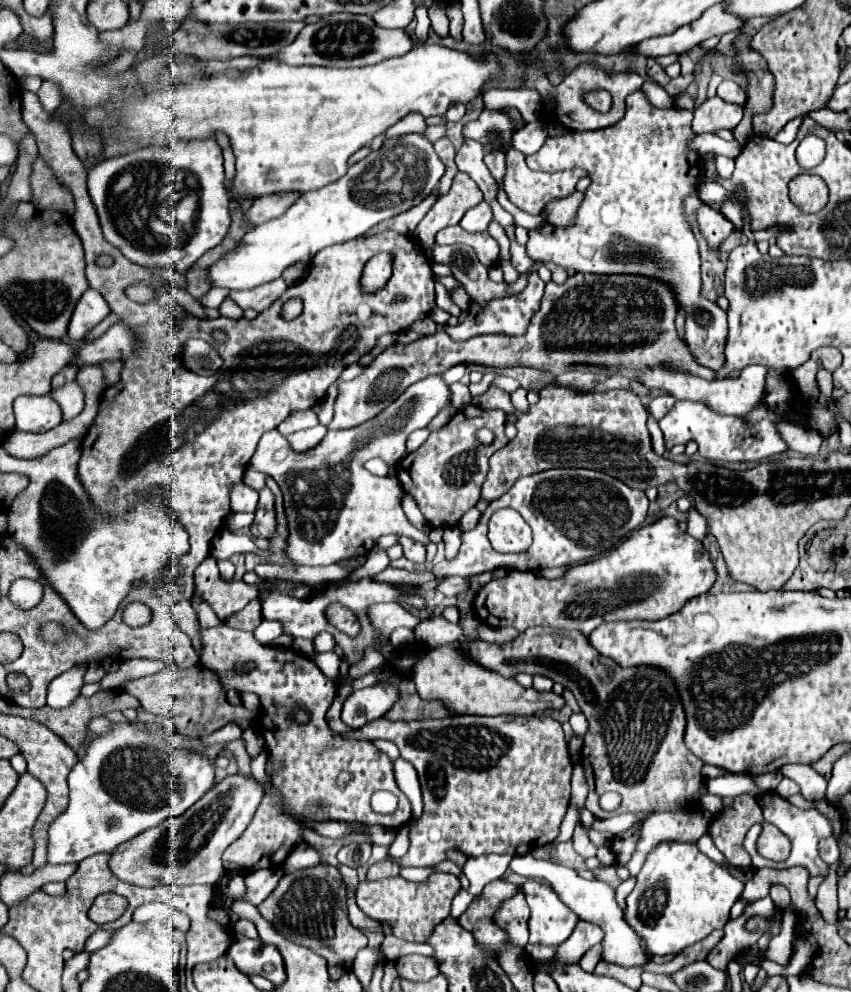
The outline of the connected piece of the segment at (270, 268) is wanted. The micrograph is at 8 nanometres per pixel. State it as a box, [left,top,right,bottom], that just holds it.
[210,135,444,291]

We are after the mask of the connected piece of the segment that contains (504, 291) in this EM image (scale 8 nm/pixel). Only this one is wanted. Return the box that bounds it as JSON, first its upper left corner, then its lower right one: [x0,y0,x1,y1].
[430,245,520,307]

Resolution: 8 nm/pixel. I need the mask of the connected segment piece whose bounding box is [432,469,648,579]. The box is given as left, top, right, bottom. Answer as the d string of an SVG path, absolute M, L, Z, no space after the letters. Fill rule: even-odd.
M548 469L518 479L506 495L492 501L488 509L480 515L478 525L472 531L462 533L462 545L458 555L452 561L444 559L436 563L432 571L438 579L442 579L446 575L476 575L498 567L540 571L560 565L574 565L596 557L620 543L630 531L638 529L646 521L646 511L648 497L644 495L644 491L630 489L622 481L606 473L590 469ZM502 507L516 509L532 527L534 541L526 553L502 555L490 547L490 541L486 537L488 519L494 511Z

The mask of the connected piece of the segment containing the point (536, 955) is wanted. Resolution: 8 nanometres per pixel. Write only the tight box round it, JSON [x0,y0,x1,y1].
[526,945,556,961]

